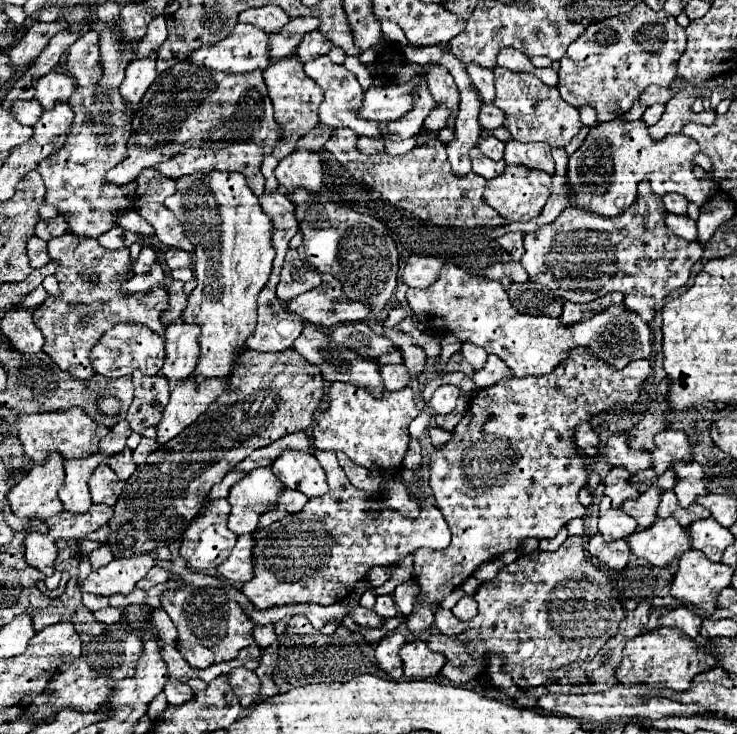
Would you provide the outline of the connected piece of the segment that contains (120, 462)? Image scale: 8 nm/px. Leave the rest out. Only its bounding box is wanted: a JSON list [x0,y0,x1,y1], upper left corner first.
[108,448,136,480]

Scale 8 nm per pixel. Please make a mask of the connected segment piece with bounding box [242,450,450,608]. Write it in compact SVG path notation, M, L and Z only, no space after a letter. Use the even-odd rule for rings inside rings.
M316 450L314 456L328 476L328 486L330 486L328 494L320 498L310 498L300 512L286 516L286 520L274 522L266 528L258 528L256 532L252 532L254 536L254 550L252 550L254 578L242 584L242 592L256 608L268 608L274 604L278 606L296 604L296 602L314 602L322 606L336 604L350 596L356 580L366 578L372 566L390 566L390 564L400 562L406 554L412 554L418 548L442 550L450 544L450 528L442 512L432 502L422 500L420 516L416 520L406 518L386 508L382 502L368 502L368 494L350 484L350 480L346 478L332 450ZM366 510L380 510L380 516L378 518L366 516L364 514Z

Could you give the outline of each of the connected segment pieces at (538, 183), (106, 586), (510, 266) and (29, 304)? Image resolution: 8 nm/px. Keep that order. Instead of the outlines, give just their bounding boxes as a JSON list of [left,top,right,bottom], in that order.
[[484,166,552,222],[78,554,156,596],[504,262,528,282],[22,286,48,310]]

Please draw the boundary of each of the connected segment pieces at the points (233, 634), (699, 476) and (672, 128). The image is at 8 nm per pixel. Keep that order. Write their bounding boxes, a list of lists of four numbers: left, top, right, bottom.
[[162,586,254,670],[672,462,706,506],[648,78,716,140]]

